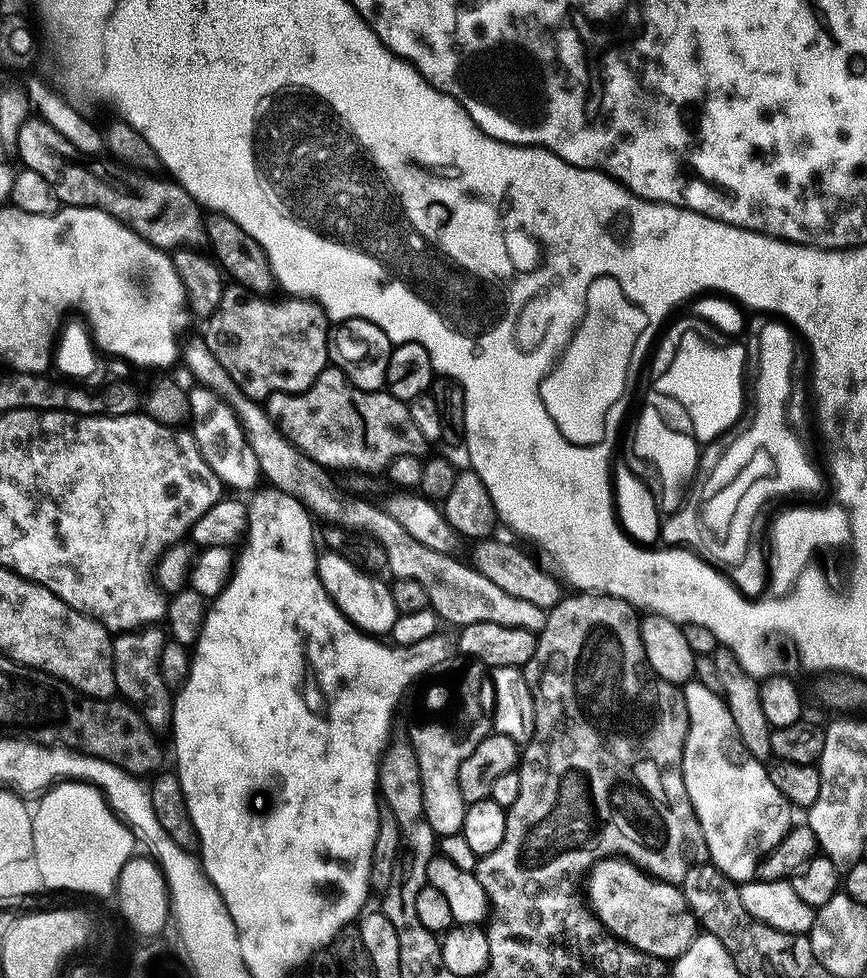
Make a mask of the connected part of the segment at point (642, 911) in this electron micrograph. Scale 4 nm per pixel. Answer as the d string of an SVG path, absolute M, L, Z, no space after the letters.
M605 858L596 863L586 880L586 898L592 911L604 923L605 929L611 935L665 962L675 961L676 957L681 956L698 935L696 915L688 909L683 891L675 883L649 876L644 869L630 860Z

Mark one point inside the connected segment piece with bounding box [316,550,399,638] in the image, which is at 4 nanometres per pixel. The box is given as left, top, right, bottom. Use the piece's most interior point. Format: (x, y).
(361, 597)

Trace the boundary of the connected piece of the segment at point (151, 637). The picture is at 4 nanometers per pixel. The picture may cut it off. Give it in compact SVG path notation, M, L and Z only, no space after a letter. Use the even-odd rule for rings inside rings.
M149 626L135 632L122 632L112 641L117 693L136 709L136 713L152 730L167 729L172 723L174 696L160 673L160 655L165 643L166 632L160 626Z

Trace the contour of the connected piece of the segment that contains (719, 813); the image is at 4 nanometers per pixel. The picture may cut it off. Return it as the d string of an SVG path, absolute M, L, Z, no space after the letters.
M695 682L683 685L686 714L688 715L688 733L686 746L682 754L682 774L686 782L686 794L694 806L694 814L702 826L706 838L708 860L716 865L722 874L737 882L757 879L756 867L768 853L782 842L782 838L794 827L794 809L783 794L770 782L770 774L765 761L754 758L746 746L736 736L734 718L726 706L720 692L710 690Z

